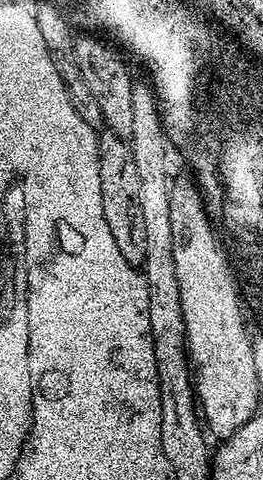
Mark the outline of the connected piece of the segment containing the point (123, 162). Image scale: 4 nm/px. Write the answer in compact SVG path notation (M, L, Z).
M101 132L98 137L100 146L100 166L98 175L102 183L102 215L106 215L106 227L118 243L126 263L143 266L146 255L146 230L142 220L142 207L138 204L138 171L134 168L134 155L131 144L115 132Z

